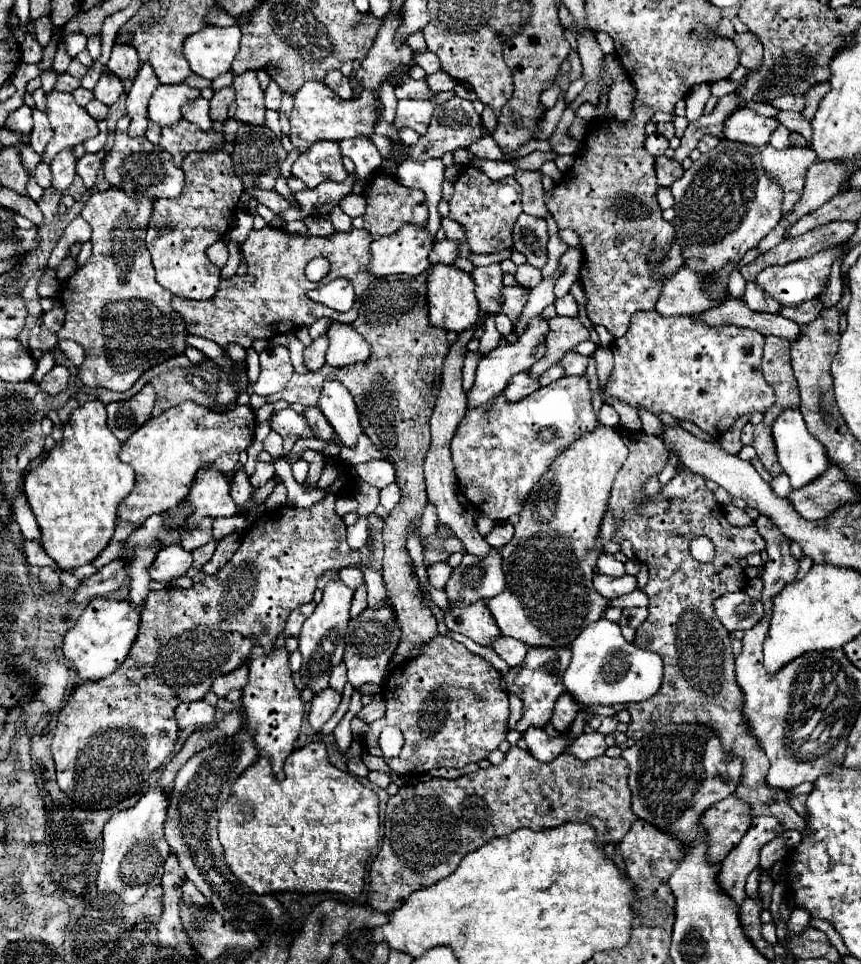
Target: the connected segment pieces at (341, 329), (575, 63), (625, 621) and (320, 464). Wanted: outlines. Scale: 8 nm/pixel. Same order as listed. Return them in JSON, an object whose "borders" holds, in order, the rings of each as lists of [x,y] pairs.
{"borders":[[[[330,321],[326,337],[328,337],[326,363],[332,367],[340,369],[340,367],[346,367],[346,365],[352,365],[358,361],[366,361],[370,355],[368,343],[348,323]]],[[[570,51],[568,57],[566,57],[566,61],[570,61],[570,73],[568,73],[568,79],[570,79],[570,83],[572,83],[572,81],[580,79],[580,75],[582,75],[580,57],[576,57],[576,51]]],[[[632,607],[622,610],[621,618],[618,624],[623,626],[630,626],[637,629],[648,617],[648,610],[645,607]]],[[[306,450],[302,454],[302,458],[309,464],[308,476],[305,480],[306,484],[316,484],[325,467],[324,457],[320,452],[314,450]]]]}

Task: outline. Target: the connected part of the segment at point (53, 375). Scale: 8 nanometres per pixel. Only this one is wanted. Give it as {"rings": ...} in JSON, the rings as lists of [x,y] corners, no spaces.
{"rings":[[[56,365],[56,367],[52,367],[52,371],[48,371],[48,373],[44,375],[44,379],[38,383],[38,387],[40,387],[40,391],[44,391],[44,393],[48,391],[48,393],[56,395],[56,393],[60,393],[60,391],[66,389],[68,377],[70,377],[68,367]]]}

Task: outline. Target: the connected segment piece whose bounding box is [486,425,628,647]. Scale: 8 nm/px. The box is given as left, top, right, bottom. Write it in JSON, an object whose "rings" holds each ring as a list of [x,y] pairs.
{"rings":[[[598,425],[592,433],[584,433],[582,437],[578,437],[560,457],[556,457],[556,461],[540,477],[530,497],[526,499],[520,521],[514,525],[514,539],[508,543],[508,549],[502,547],[500,551],[502,569],[506,575],[506,589],[486,601],[502,635],[524,641],[530,647],[562,647],[570,645],[584,627],[602,617],[608,601],[592,587],[592,571],[600,555],[596,537],[608,505],[614,475],[618,473],[626,457],[628,447],[624,445],[620,431],[616,427]]]}

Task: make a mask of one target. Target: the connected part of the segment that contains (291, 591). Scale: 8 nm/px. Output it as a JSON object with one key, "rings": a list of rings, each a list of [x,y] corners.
{"rings":[[[336,459],[334,465],[340,469],[340,477],[330,485],[322,501],[314,503],[308,509],[284,505],[280,509],[266,511],[262,517],[250,523],[250,527],[244,531],[242,545],[216,575],[206,575],[190,589],[172,587],[170,593],[166,589],[150,591],[142,609],[136,641],[126,661],[102,681],[82,683],[74,689],[68,703],[58,715],[51,751],[56,761],[58,787],[68,793],[68,797],[72,797],[76,805],[80,805],[82,809],[100,811],[110,809],[136,795],[142,787],[140,777],[148,781],[150,775],[160,765],[164,765],[168,755],[174,751],[174,743],[178,739],[174,709],[182,701],[202,699],[216,677],[232,673],[242,663],[248,663],[250,651],[254,647],[260,645],[266,653],[270,653],[274,649],[276,637],[284,629],[288,615],[296,607],[312,601],[320,575],[324,575],[326,571],[364,567],[370,563],[370,545],[352,549],[346,541],[344,519],[334,511],[334,503],[338,497],[354,493],[350,467],[340,459]]]}

